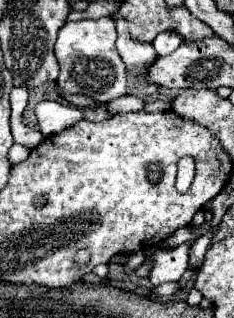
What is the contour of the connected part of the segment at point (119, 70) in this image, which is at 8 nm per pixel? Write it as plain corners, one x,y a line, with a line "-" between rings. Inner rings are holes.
113,18
67,22
59,30
59,36
55,42
55,56
61,66
57,84
65,92
89,96
101,104
107,104
119,96
125,96
127,92
125,64
115,48
115,40
117,40
117,32
115,32

